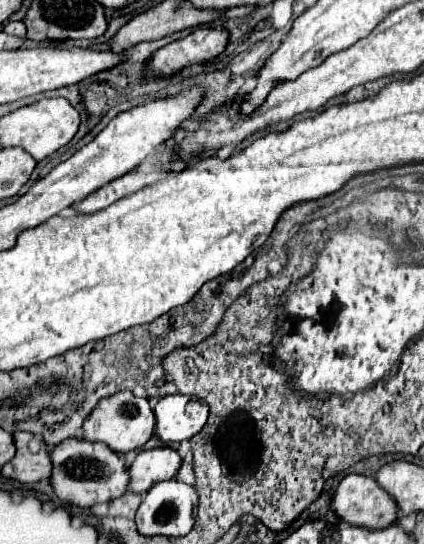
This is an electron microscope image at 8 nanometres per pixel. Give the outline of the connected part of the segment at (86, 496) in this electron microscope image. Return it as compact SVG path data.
M67 438L53 446L49 456L55 466L49 484L53 486L57 498L65 502L89 508L97 502L111 502L113 498L119 498L127 490L129 458L125 454L113 452L107 444L89 442L83 438Z

